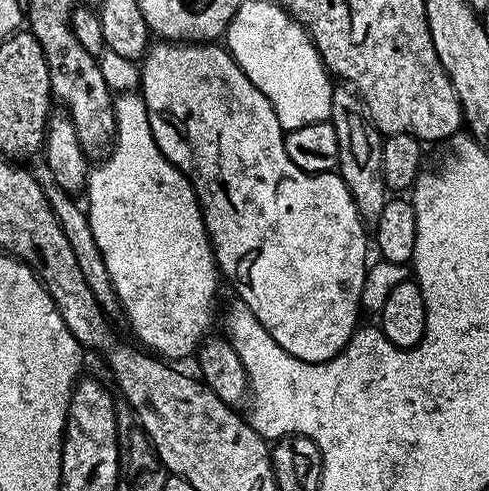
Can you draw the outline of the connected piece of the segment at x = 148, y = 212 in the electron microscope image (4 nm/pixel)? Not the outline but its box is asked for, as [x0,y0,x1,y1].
[84,93,220,361]

